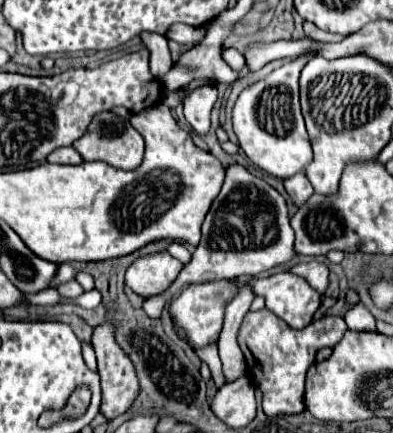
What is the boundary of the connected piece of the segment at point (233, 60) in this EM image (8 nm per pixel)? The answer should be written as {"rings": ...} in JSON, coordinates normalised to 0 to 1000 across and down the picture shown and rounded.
{"rings":[[[573,113],[573,118],[562,122],[562,132],[583,145],[583,155],[593,155],[593,159],[603,159],[603,164],[613,164],[613,159],[623,155],[623,132],[618,132],[603,113]]]}

